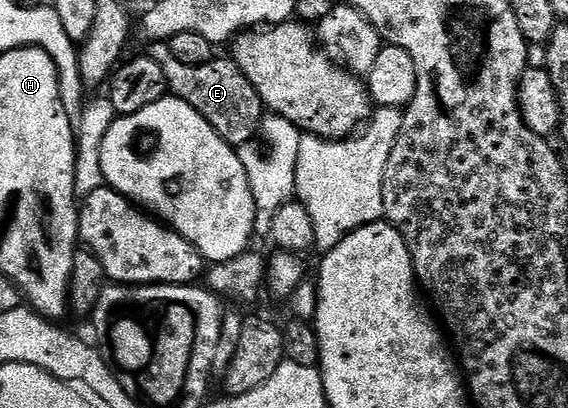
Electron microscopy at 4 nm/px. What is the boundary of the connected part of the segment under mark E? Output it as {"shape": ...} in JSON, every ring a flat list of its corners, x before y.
{"shape":[[154,42,147,49,147,57,163,69,166,89,173,97,196,108,230,146,237,148,253,141,252,136,255,137,264,117,264,107,259,94,233,59,215,58,208,64,190,65,181,63,172,55,169,43]]}

